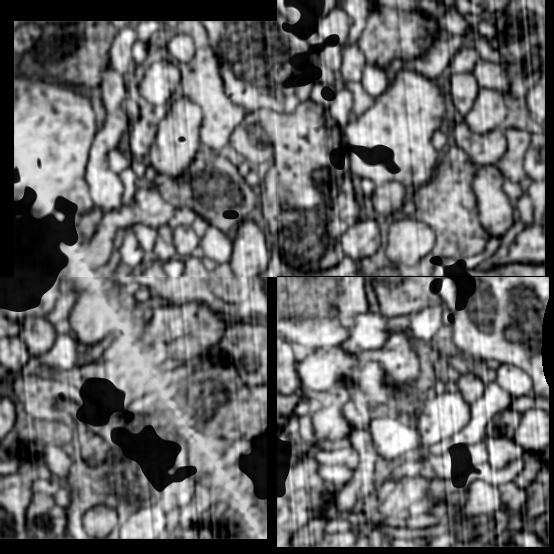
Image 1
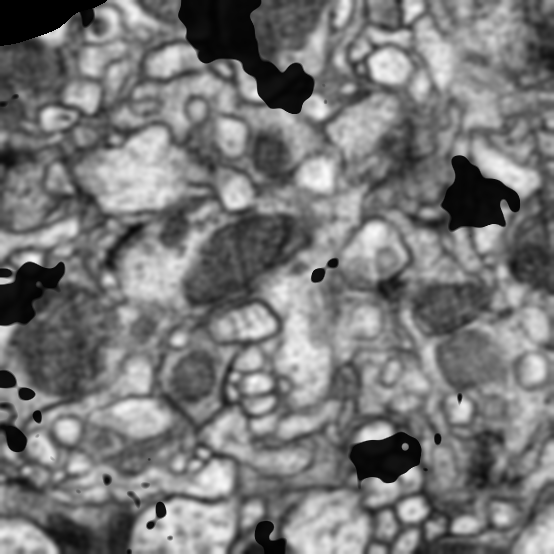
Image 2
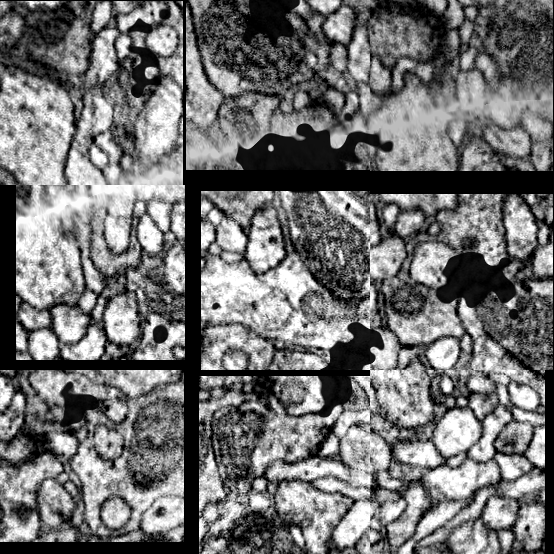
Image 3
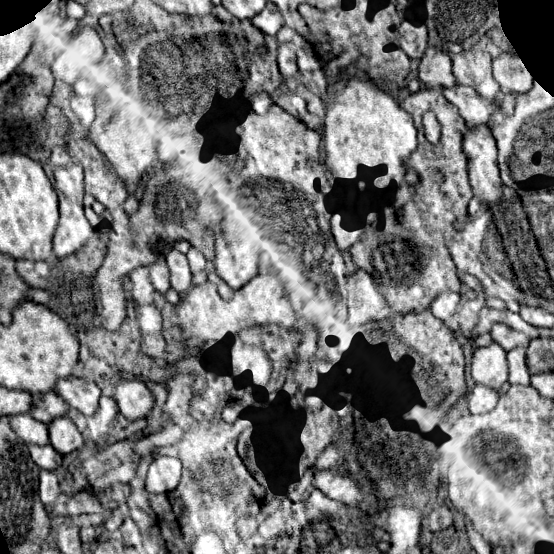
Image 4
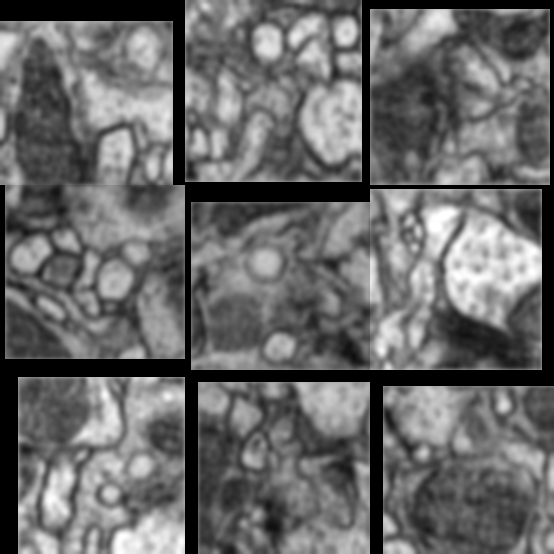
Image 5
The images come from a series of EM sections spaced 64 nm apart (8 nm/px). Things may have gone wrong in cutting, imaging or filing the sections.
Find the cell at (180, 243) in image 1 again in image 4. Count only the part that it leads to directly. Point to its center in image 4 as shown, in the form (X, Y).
(182, 278)

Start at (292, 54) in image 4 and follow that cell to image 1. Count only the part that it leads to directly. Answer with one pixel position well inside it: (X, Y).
(332, 56)

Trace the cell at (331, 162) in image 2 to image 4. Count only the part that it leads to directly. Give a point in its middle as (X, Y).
(367, 303)

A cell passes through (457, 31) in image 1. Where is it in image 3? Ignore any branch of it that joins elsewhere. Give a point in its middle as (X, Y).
(453, 20)

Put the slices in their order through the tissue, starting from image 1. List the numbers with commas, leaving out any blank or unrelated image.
1, 3, 2, 5, 4

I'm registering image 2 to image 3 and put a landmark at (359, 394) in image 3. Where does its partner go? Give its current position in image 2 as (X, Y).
(374, 195)

